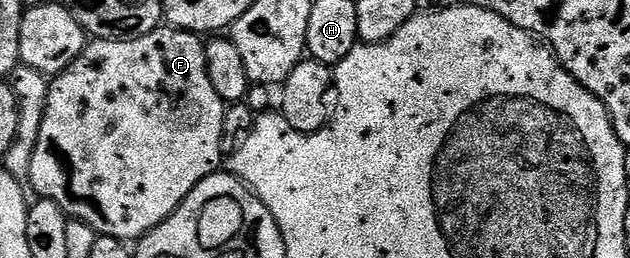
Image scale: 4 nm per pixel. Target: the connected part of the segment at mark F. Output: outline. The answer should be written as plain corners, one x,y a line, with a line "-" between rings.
159,28
148,32
148,36
140,36
136,40
123,42
104,42
94,40
87,45
85,52
70,65
63,74
57,75
49,83
46,111
43,123
40,124
40,136
36,140
36,152
32,152
32,172
30,179
36,188
39,198
47,198
65,212
67,219
83,222
92,228
94,233
103,238
119,240
137,240
145,236
149,230
156,228
204,180
209,174
219,173
222,162
222,129
226,126
227,103
212,88
212,80
208,80
208,64
206,63
206,47
203,39
188,30

